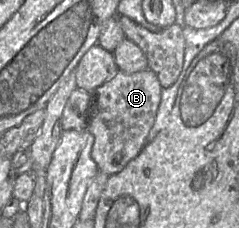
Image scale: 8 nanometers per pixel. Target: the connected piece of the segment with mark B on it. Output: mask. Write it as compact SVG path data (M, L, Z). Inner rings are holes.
M149 68L136 73L118 71L93 91L93 107L96 107L87 130L94 136L91 157L99 170L109 176L115 174L142 151L155 122L161 92L160 82Z

